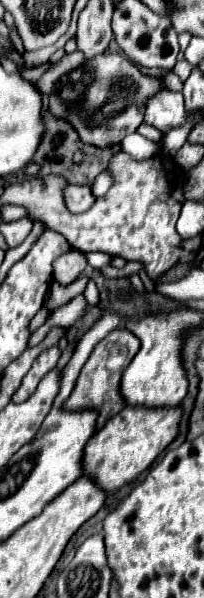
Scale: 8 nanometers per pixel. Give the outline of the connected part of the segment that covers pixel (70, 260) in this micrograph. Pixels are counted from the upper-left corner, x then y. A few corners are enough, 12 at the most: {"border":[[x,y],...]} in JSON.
{"border":[[73,249],[53,263],[53,279],[67,285],[87,267],[87,253]]}

